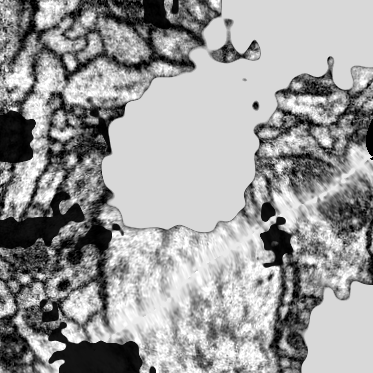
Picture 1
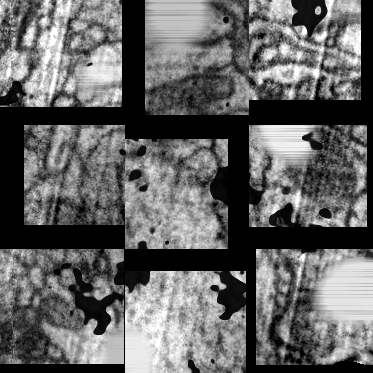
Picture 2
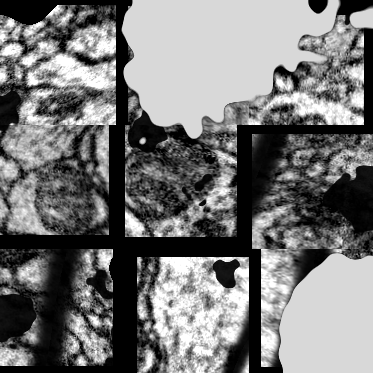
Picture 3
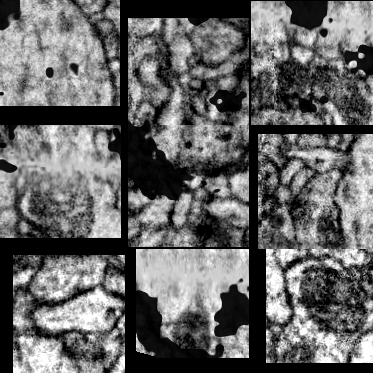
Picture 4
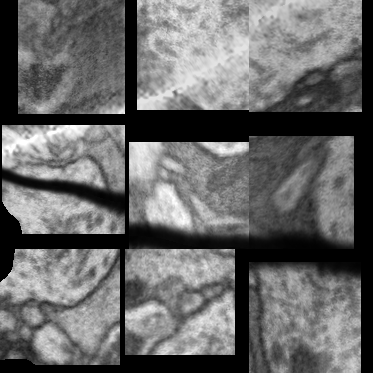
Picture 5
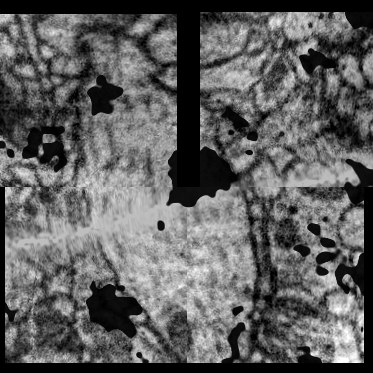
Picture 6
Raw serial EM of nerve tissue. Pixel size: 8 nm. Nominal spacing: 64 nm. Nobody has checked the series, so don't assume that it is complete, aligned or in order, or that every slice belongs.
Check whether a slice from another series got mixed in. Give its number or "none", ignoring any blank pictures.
5

